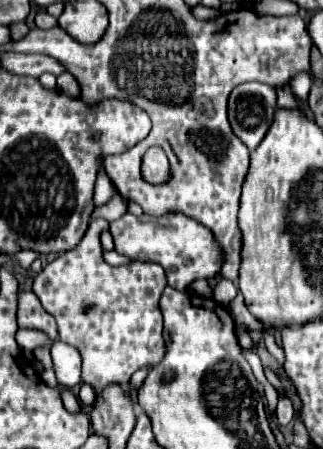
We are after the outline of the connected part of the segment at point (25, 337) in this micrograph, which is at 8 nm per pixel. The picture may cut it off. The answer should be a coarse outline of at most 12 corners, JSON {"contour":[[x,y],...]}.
{"contour":[[18,329],[16,341],[22,351],[50,347],[52,341],[38,331]]}

